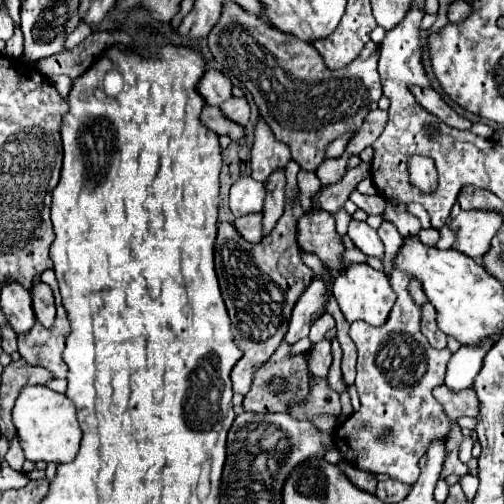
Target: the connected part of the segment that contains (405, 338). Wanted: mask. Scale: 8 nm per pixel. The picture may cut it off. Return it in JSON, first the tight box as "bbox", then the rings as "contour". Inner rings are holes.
{"bbox":[333,269,453,485],"contour":[[[393,269],[389,281],[397,293],[397,301],[387,321],[379,327],[363,321],[351,323],[349,335],[359,353],[355,387],[359,391],[361,409],[335,429],[333,441],[339,453],[343,453],[343,459],[357,469],[373,475],[385,473],[391,479],[411,485],[419,477],[417,461],[423,455],[423,449],[427,449],[427,441],[431,441],[431,437],[447,437],[449,433],[449,419],[431,391],[445,381],[445,367],[453,353],[447,347],[431,347],[427,337],[419,331],[419,305],[413,303],[407,291],[411,277]],[[385,429],[391,429],[393,433],[387,441],[379,441],[379,435]]]}

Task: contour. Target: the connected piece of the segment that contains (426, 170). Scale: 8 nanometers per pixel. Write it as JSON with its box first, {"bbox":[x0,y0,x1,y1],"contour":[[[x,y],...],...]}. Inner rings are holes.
{"bbox":[407,155,437,193],"contour":[[[411,155],[407,161],[407,169],[409,169],[409,183],[417,187],[421,193],[437,191],[437,167],[431,157]]]}

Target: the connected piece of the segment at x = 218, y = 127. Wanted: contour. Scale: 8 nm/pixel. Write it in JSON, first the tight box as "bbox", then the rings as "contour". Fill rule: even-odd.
{"bbox":[201,105,245,141],"contour":[[[205,105],[201,117],[203,117],[203,123],[205,123],[211,131],[215,131],[217,135],[225,135],[225,133],[227,133],[227,135],[229,135],[231,139],[235,139],[235,141],[245,139],[245,129],[243,129],[241,125],[237,125],[235,121],[227,119],[227,117],[221,113],[219,107]]]}

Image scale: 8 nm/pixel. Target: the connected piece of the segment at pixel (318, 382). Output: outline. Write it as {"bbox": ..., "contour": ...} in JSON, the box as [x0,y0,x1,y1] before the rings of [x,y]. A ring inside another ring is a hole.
{"bbox":[291,377,341,419],"contour":[[[313,377],[311,381],[311,393],[305,403],[293,405],[291,415],[297,419],[311,417],[315,413],[329,413],[329,415],[339,415],[341,413],[341,403],[339,403],[339,393],[335,393],[325,379]]]}

